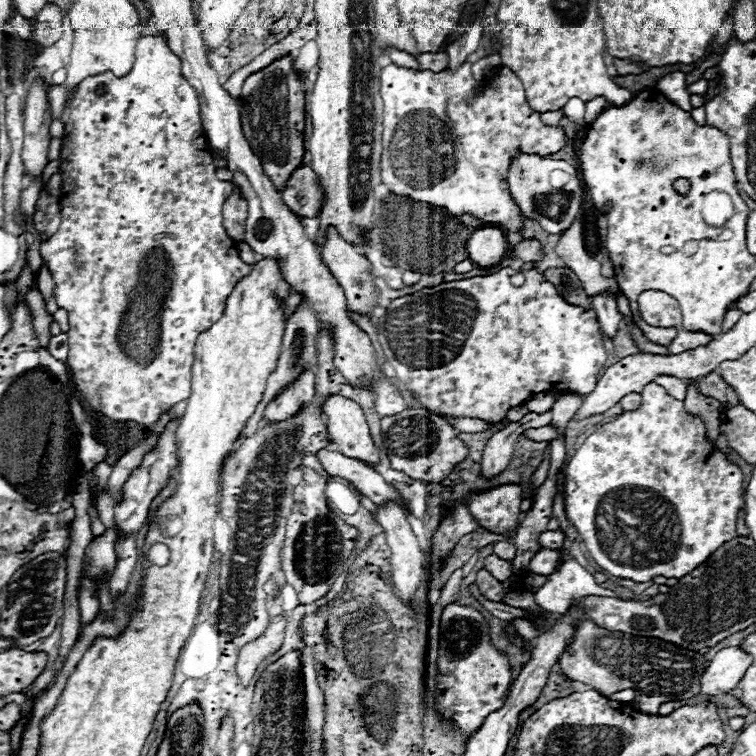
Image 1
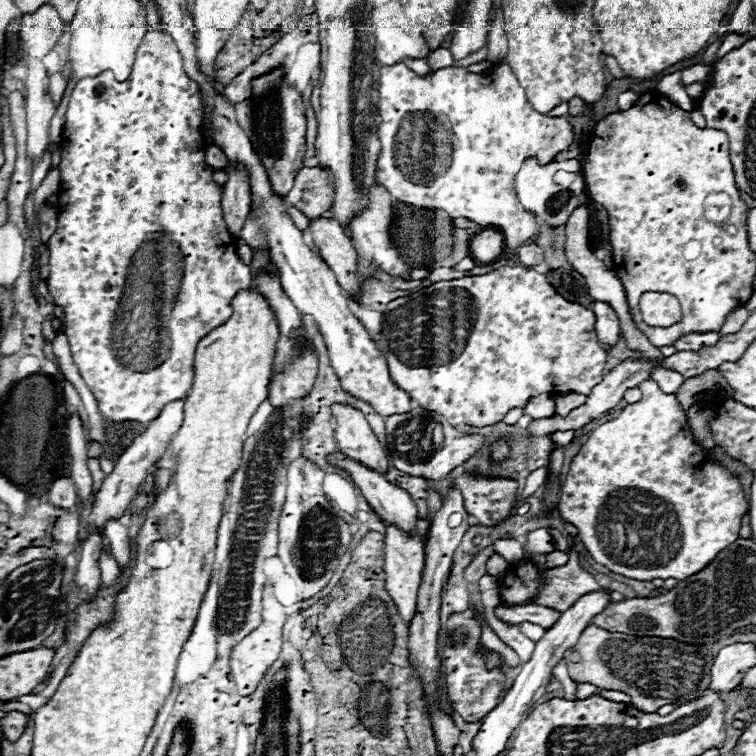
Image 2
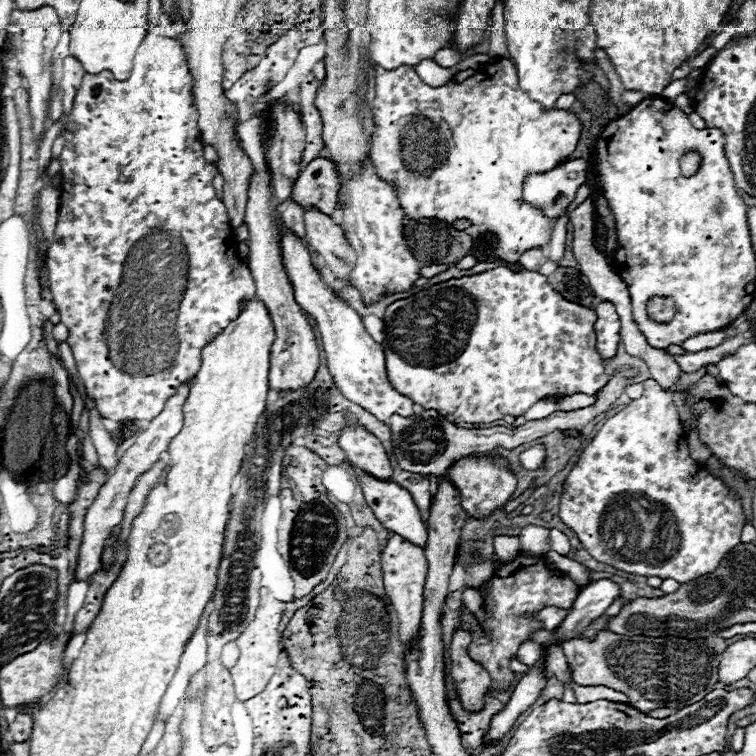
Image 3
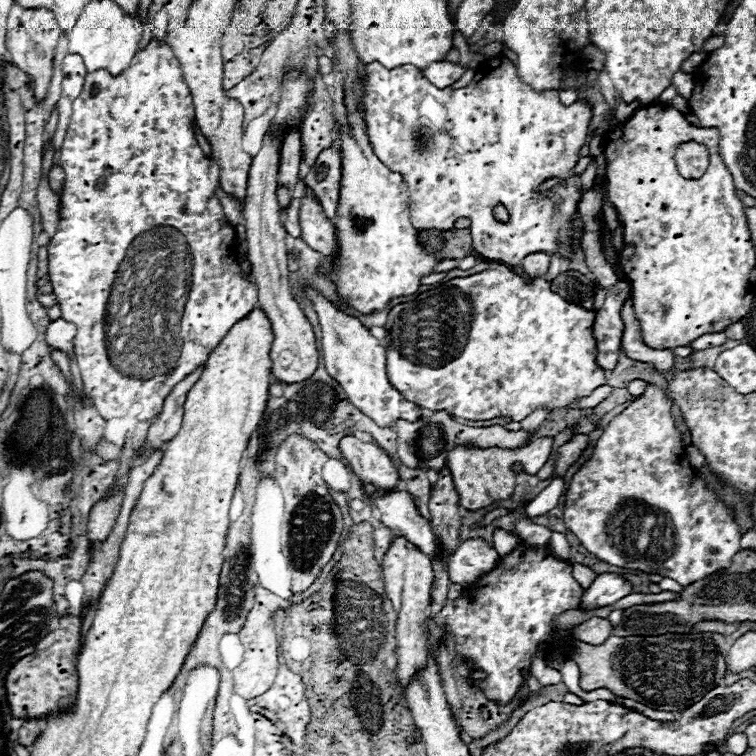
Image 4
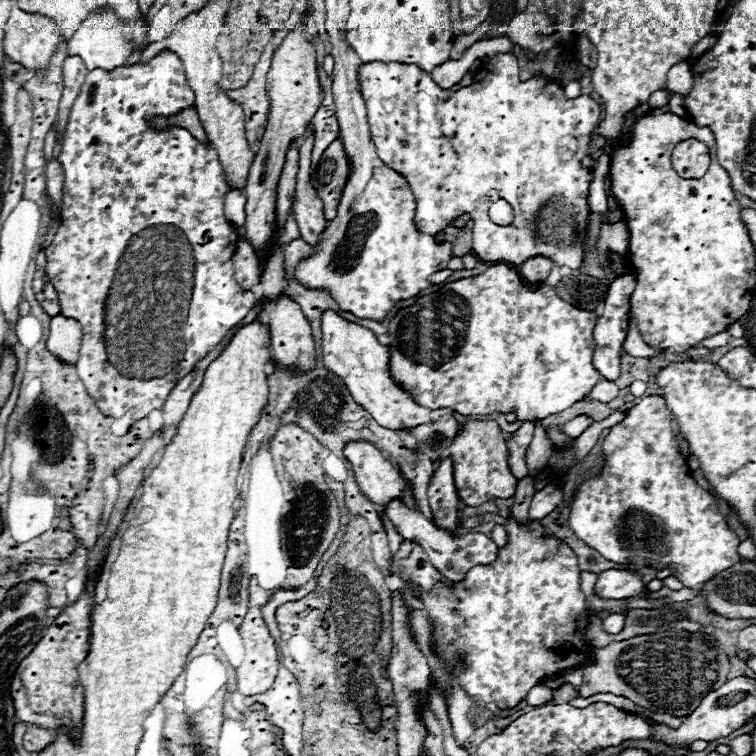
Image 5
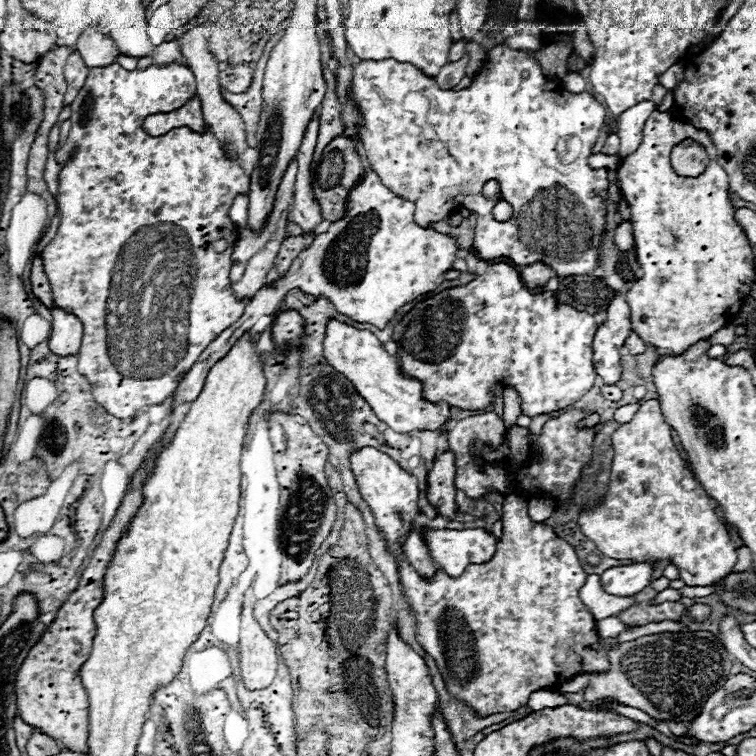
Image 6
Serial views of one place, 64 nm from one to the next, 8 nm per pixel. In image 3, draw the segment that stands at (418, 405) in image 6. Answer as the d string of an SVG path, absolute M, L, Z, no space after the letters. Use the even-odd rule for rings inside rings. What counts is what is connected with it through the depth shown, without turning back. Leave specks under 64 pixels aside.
M280 226L280 256L282 256L282 266L286 270L288 282L294 288L294 300L296 304L316 320L318 330L322 334L322 346L326 352L326 362L332 378L336 380L336 386L340 392L372 412L378 420L386 422L392 414L400 416L412 416L414 414L414 402L400 394L388 380L386 372L386 362L384 362L384 350L374 342L374 338L366 332L360 316L342 300L334 294L326 278L312 266L312 256L304 242L288 232L284 226Z

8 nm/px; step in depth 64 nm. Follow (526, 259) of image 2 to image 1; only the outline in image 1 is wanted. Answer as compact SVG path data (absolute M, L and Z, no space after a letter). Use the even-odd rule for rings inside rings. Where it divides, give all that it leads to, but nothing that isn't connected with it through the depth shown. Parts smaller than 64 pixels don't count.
M524 238L514 246L514 254L518 258L522 258L524 262L538 262L538 260L542 260L542 246L538 240Z

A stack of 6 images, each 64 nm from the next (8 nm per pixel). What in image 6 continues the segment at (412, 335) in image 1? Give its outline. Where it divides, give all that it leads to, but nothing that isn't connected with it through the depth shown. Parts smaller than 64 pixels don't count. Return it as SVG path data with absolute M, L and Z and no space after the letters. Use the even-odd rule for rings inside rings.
M504 262L488 264L486 274L474 278L466 286L448 288L418 302L392 330L392 340L398 344L396 360L400 372L406 378L418 380L422 384L422 398L432 404L446 402L460 410L484 410L494 398L490 388L500 384L502 388L512 386L520 396L522 414L534 418L572 406L598 378L592 366L592 338L596 334L594 316L560 304L550 290L532 294L524 286L518 270Z

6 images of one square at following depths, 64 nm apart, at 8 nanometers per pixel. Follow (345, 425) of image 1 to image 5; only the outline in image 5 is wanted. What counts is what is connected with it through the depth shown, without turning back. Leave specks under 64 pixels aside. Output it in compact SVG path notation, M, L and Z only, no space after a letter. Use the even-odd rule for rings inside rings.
M348 442L344 456L354 470L360 490L378 506L378 512L382 512L390 500L410 496L404 494L404 490L410 490L408 480L370 442Z

